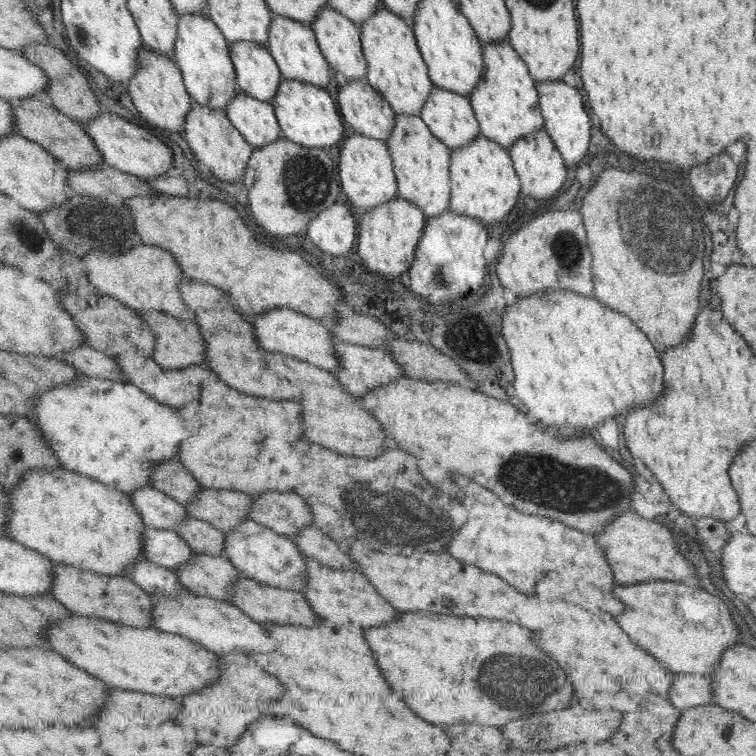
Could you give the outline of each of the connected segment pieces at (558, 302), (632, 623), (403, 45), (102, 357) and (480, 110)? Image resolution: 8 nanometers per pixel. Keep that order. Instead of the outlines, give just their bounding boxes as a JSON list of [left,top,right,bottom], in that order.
[[502,289,664,434],[614,580,741,676],[359,5,434,116],[64,345,128,382],[468,40,545,150]]

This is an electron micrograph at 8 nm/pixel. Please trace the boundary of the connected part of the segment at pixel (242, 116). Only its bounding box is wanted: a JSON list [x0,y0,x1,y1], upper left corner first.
[224,89,282,148]

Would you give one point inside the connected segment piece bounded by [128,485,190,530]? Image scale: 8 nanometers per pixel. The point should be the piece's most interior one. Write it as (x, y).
(158, 510)

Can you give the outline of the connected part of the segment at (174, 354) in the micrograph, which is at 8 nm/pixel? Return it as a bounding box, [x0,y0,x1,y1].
[136,310,207,368]

